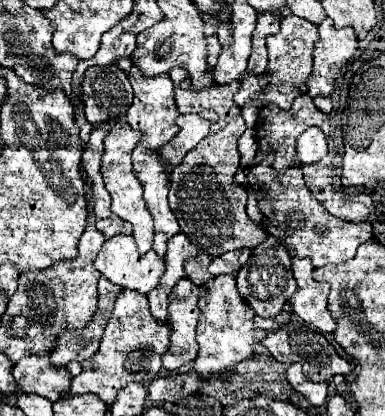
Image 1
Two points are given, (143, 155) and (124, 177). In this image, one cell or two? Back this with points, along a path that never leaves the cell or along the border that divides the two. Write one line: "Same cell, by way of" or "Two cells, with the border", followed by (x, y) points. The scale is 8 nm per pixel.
Two cells, with the border (134, 130), (141, 132), (141, 138), (132, 152), (131, 159), (133, 160), (133, 171), (142, 185), (144, 197)

